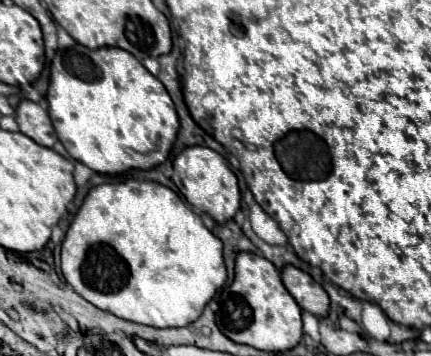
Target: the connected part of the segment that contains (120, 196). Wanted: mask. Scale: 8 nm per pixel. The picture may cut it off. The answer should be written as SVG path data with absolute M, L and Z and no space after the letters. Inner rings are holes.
M126 179L88 191L62 243L62 275L78 295L120 319L150 327L186 327L200 317L206 303L226 283L222 241L204 227L202 219L174 193L156 181Z

